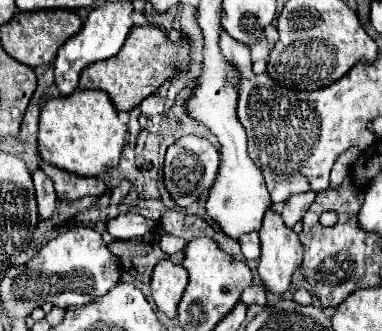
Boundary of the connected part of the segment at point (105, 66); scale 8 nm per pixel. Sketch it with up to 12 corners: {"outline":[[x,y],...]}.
{"outline":[[157,26],[81,72],[79,88],[105,90],[133,110],[177,70],[189,44]]}

